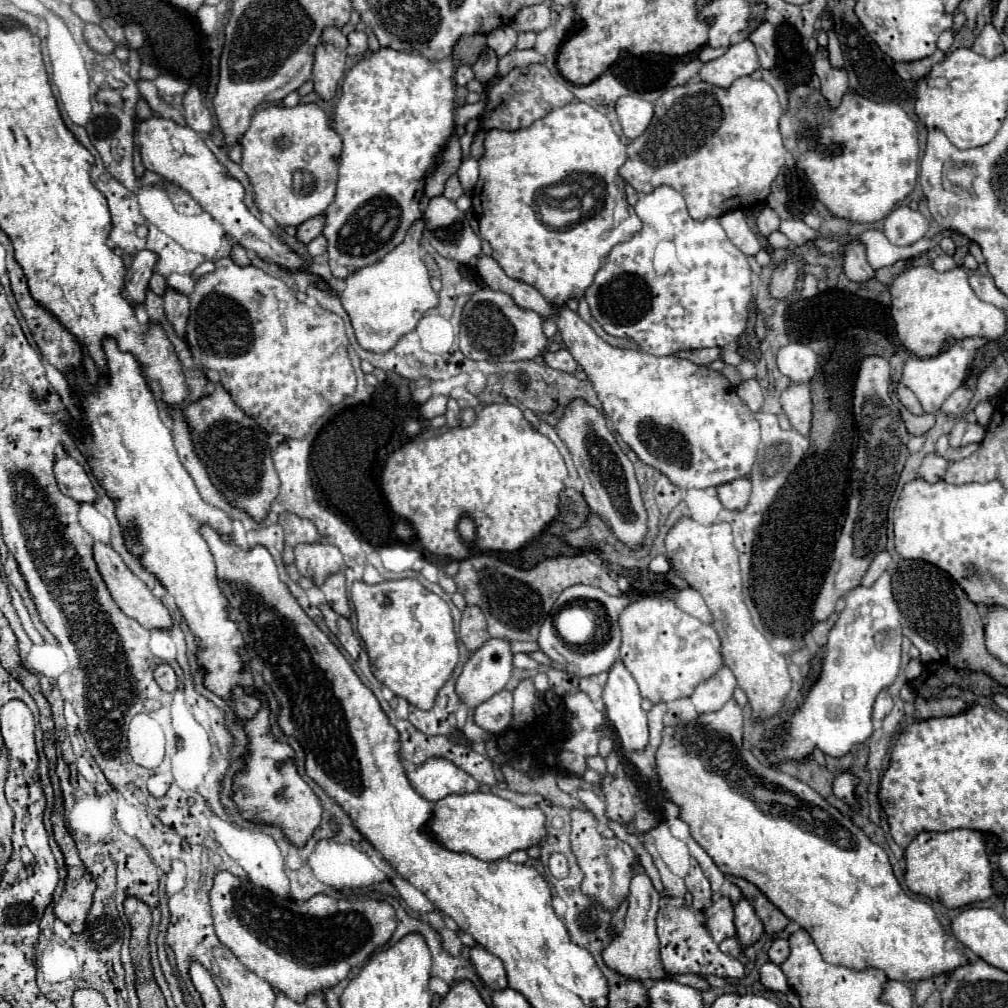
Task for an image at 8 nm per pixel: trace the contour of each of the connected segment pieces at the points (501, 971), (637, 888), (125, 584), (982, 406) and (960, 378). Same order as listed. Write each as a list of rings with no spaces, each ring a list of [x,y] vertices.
[[[477,945],[471,949],[471,961],[487,987],[491,987],[493,991],[501,991],[507,987],[505,967],[495,955],[491,955],[489,951],[485,951],[483,947]]]
[[[639,859],[631,867],[633,867],[633,877],[631,877],[631,887],[629,887],[629,897],[627,897],[629,911],[625,915],[625,927],[607,947],[603,957],[611,969],[619,971],[621,975],[631,975],[631,979],[643,979],[643,981],[663,979],[667,973],[663,971],[663,967],[659,967],[659,939],[655,935],[655,915],[659,909],[661,895],[653,887]]]
[[[95,543],[95,563],[111,591],[111,597],[119,603],[121,611],[129,617],[133,617],[135,621],[139,621],[145,629],[171,629],[173,627],[173,619],[169,609],[161,603],[161,599],[157,599],[151,589],[137,577],[131,573],[131,569],[125,565],[125,561],[121,559],[119,553],[113,551],[111,545],[103,545],[103,543]]]
[[[981,401],[981,403],[977,403],[977,407],[975,407],[975,415],[977,415],[977,423],[985,427],[985,425],[989,423],[991,415],[993,415],[993,407],[991,407],[987,401]]]
[[[973,337],[973,339],[963,339],[957,341],[955,345],[951,345],[949,349],[941,351],[935,357],[927,357],[927,359],[919,359],[915,355],[911,355],[905,361],[905,369],[903,369],[903,383],[917,395],[919,403],[923,405],[925,413],[937,413],[941,409],[941,405],[945,403],[945,399],[965,381],[967,377],[967,369],[969,363],[975,355],[975,351],[979,347],[983,347],[987,343],[987,339],[981,337]]]

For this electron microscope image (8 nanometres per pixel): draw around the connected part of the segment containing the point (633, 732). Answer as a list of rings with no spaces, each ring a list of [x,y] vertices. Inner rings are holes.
[[[619,661],[615,663],[615,667],[611,667],[609,671],[609,681],[603,687],[603,705],[605,705],[605,715],[609,719],[609,723],[615,727],[615,731],[621,737],[621,745],[623,751],[641,751],[647,747],[649,743],[649,731],[647,731],[647,713],[641,709],[641,695],[639,695],[639,687],[635,683],[635,679],[631,677],[631,673],[625,669],[625,665]]]

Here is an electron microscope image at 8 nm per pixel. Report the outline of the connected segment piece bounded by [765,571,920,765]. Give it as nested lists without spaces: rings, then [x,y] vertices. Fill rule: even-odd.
[[[885,571],[871,587],[859,585],[859,587],[851,589],[845,599],[847,599],[847,605],[839,613],[839,619],[829,633],[827,647],[825,647],[827,655],[823,659],[823,667],[821,667],[821,675],[819,675],[817,683],[809,689],[803,705],[799,709],[795,709],[791,721],[783,725],[789,731],[787,739],[779,741],[775,737],[773,749],[765,751],[765,757],[773,765],[783,765],[789,761],[801,761],[803,763],[815,753],[815,749],[823,751],[829,757],[843,757],[843,755],[851,753],[853,747],[865,743],[873,733],[871,711],[873,711],[873,703],[875,703],[877,693],[887,691],[891,683],[897,683],[901,673],[905,677],[903,684],[915,680],[907,677],[906,669],[912,659],[920,660],[920,656],[918,658],[913,656],[913,647],[908,638],[905,638],[906,644],[901,643],[901,625],[899,625],[901,610],[893,595],[891,573]]]

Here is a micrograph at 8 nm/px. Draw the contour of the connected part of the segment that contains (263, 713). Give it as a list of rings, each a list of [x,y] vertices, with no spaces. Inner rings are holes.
[[[267,705],[251,721],[245,723],[245,731],[249,735],[249,757],[245,773],[237,775],[233,783],[235,803],[241,807],[241,813],[247,821],[275,823],[285,831],[293,845],[303,845],[321,821],[321,801],[315,797],[311,787],[299,777],[297,767],[293,763],[293,749],[287,743],[277,743],[275,737],[269,733]],[[277,761],[283,761],[285,765],[277,769]]]

